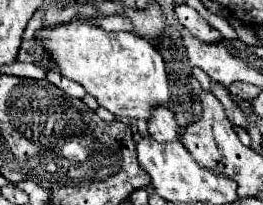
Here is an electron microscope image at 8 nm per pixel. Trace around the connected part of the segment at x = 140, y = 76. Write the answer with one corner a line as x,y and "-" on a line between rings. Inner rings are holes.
71,19
69,23
37,31
37,39
53,57
59,73
83,85
85,91
115,117
149,119
153,107
167,105
171,99
161,53
135,33
107,33
89,19

